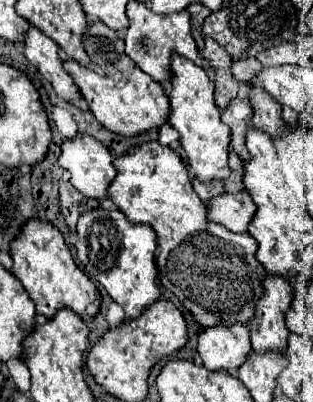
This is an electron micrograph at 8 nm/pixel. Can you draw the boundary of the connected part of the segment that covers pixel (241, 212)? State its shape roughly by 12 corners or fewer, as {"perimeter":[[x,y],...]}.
{"perimeter":[[247,192],[217,196],[209,220],[247,234],[257,210]]}

